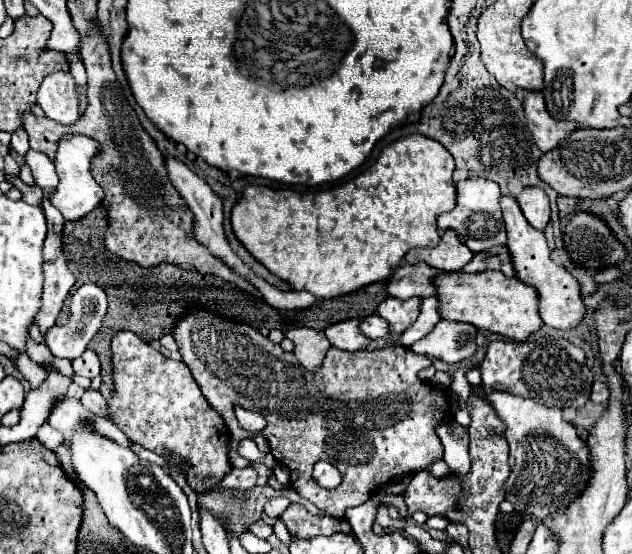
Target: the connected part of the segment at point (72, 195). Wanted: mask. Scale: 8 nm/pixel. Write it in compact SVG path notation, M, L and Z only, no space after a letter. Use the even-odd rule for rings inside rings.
M65 134L59 140L59 148L55 154L55 170L59 176L59 186L55 190L55 196L51 196L51 204L59 208L59 212L65 216L65 220L79 220L85 214L89 214L95 206L103 202L103 190L97 186L97 182L91 176L91 160L99 154L99 142L95 138L83 136L83 134Z

